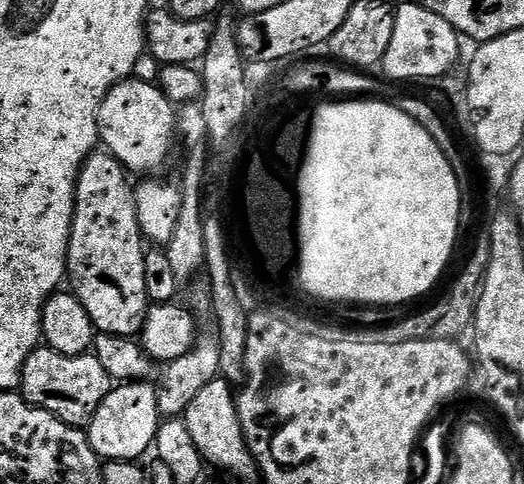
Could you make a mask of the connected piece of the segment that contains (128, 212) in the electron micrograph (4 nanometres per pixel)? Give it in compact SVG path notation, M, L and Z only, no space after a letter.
M103 149L93 151L92 156L80 168L76 182L76 208L68 246L67 282L73 295L82 301L90 321L94 321L97 332L106 335L120 335L124 339L139 336L148 316L150 300L146 293L146 240L140 230L136 193L129 172Z

